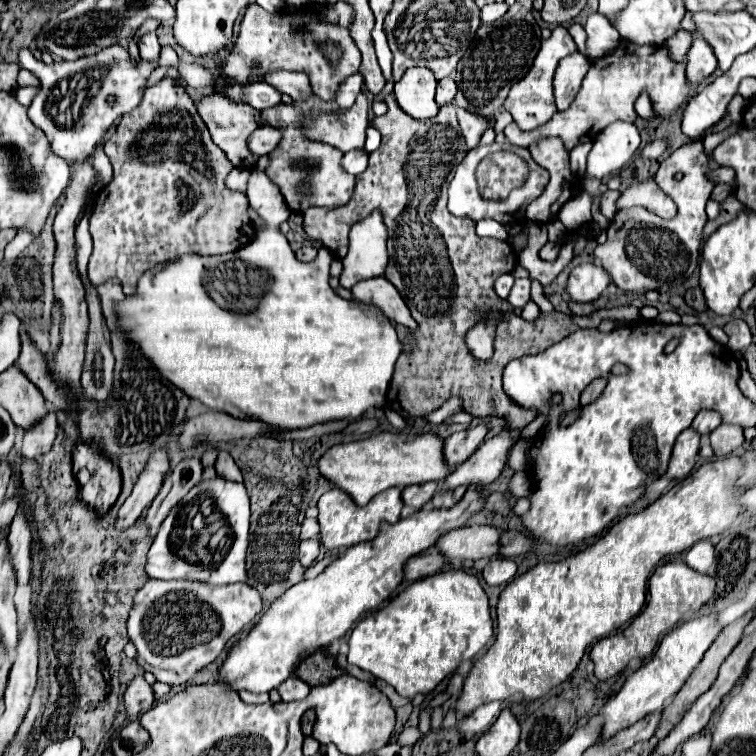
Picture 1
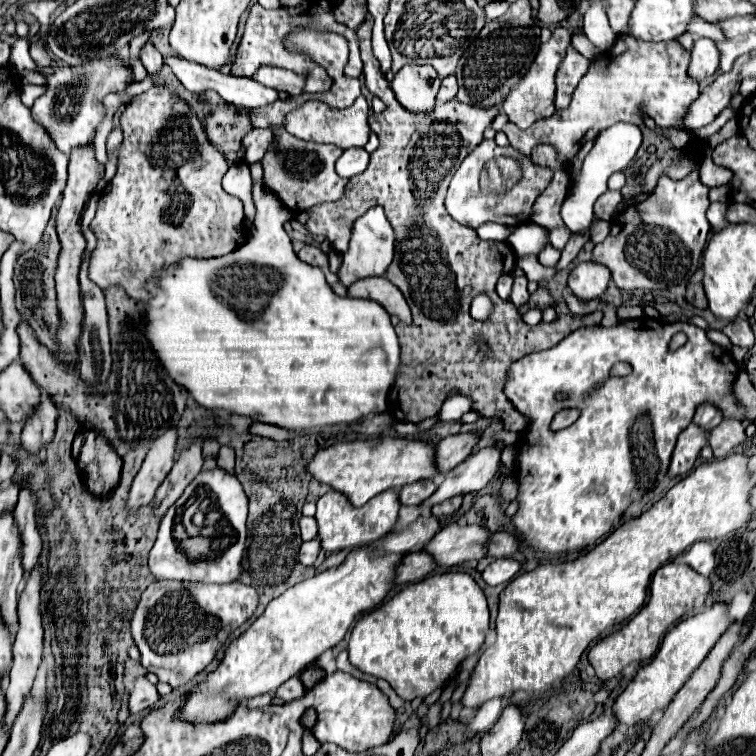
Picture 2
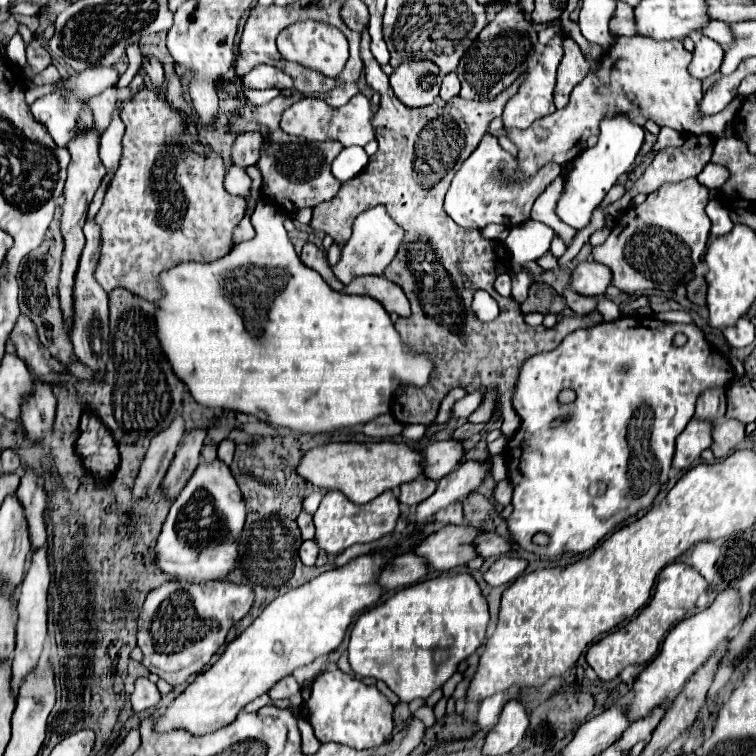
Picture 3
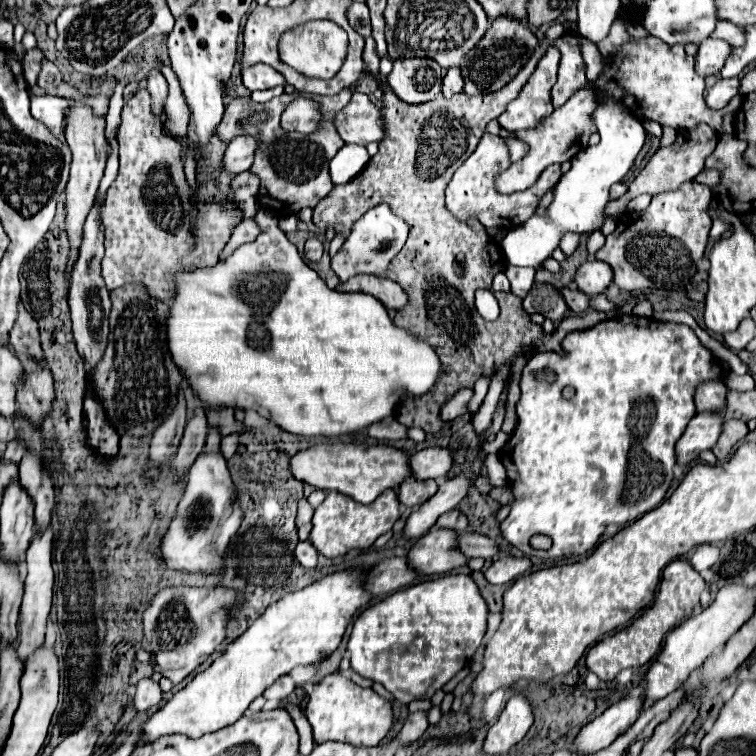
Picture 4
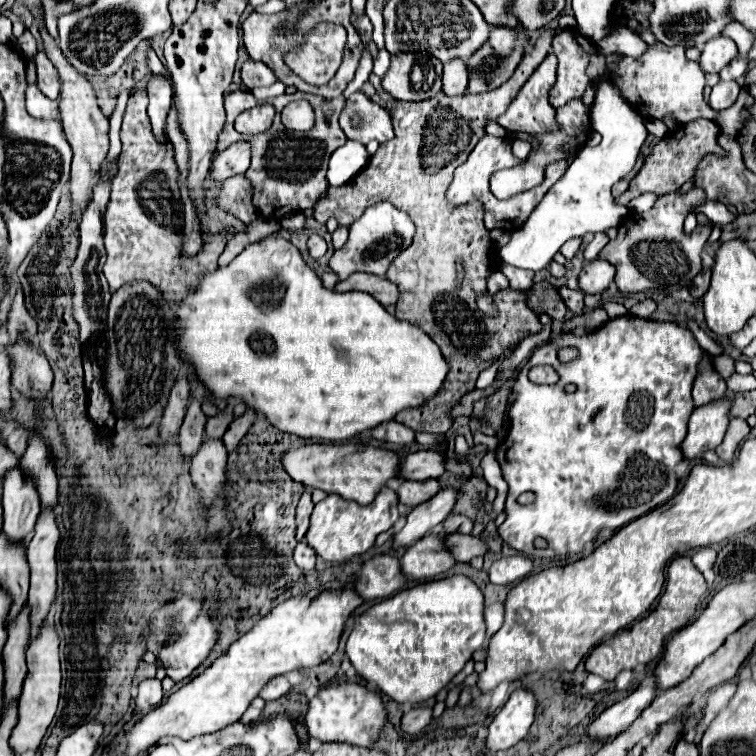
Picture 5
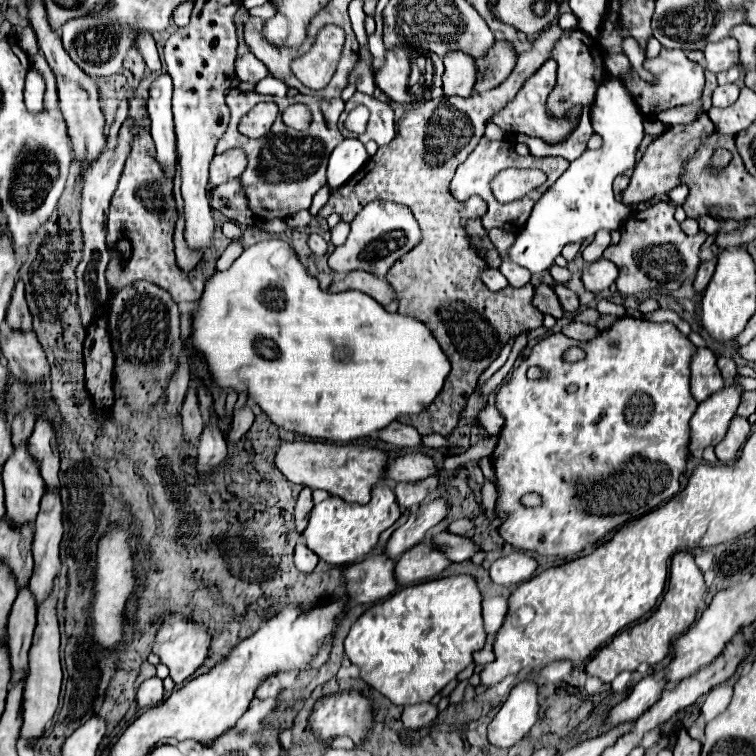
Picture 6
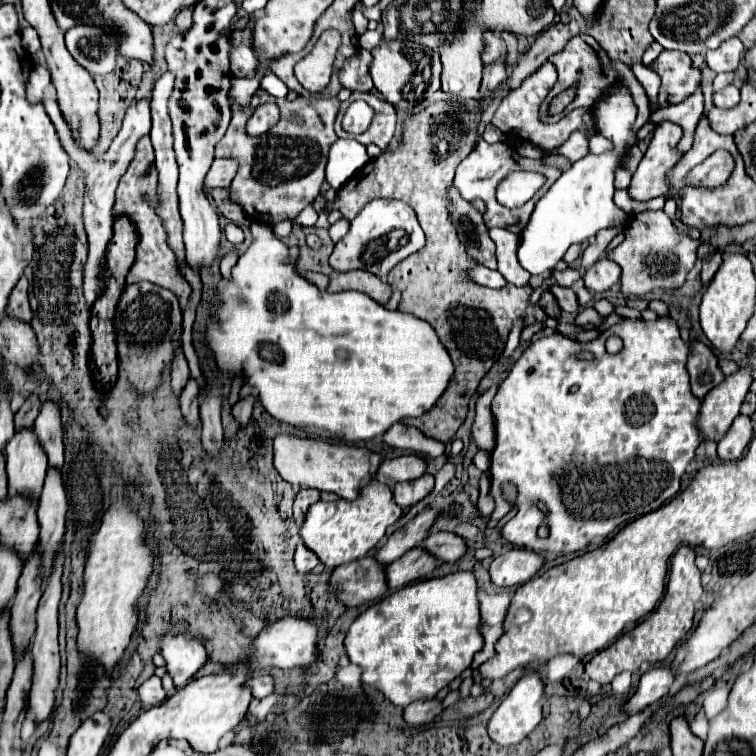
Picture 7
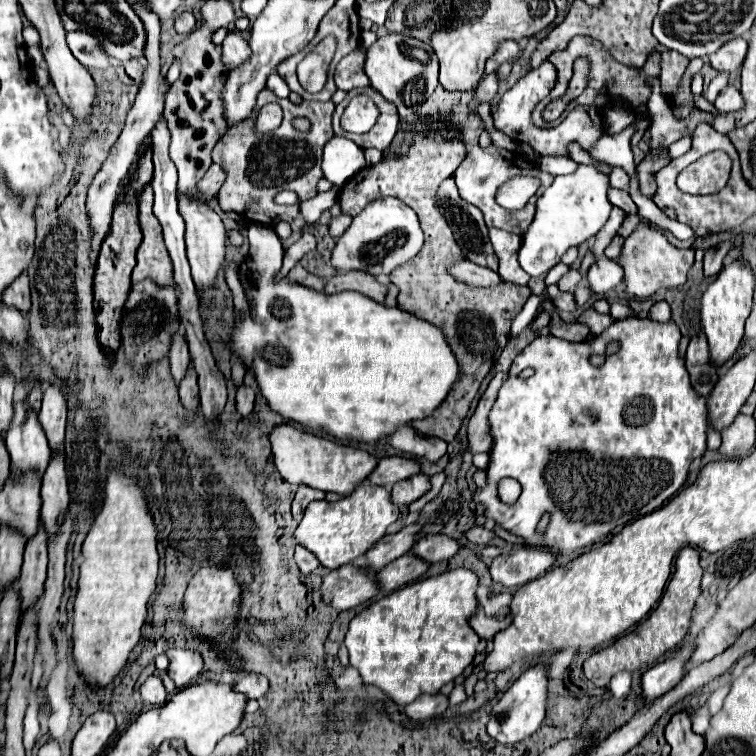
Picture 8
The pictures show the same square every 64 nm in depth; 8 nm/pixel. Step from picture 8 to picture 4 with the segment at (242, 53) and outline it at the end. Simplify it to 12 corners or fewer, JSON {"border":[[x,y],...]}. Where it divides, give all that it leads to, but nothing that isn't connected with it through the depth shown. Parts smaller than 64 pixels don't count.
{"border":[[266,64],[244,68],[248,90],[286,86],[286,78]]}

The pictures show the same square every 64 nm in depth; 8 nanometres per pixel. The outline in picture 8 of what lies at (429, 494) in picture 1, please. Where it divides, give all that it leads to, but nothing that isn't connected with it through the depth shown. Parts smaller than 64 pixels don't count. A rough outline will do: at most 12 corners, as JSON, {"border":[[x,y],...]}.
{"border":[[430,476],[396,482],[392,502],[408,506],[430,490]]}

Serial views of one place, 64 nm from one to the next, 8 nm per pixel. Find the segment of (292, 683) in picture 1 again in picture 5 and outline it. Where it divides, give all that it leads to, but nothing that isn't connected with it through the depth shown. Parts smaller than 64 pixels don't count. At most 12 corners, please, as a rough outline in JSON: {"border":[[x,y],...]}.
{"border":[[284,676],[270,680],[260,698],[266,702],[286,696],[292,688]]}

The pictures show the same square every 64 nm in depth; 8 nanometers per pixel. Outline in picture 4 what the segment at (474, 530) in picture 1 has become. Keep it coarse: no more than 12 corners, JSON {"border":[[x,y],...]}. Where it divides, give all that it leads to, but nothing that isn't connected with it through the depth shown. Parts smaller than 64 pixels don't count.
{"border":[[458,530],[428,532],[408,552],[420,574],[464,566]]}

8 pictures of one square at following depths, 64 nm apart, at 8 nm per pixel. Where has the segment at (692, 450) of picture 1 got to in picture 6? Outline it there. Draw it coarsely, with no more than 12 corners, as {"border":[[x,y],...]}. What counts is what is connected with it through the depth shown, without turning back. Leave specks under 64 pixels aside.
{"border":[[740,386],[698,404],[690,454],[716,446],[740,404]]}

